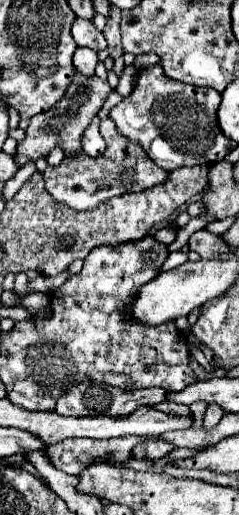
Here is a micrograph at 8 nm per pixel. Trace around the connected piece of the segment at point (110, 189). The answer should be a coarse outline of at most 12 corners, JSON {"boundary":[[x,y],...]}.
{"boundary":[[101,120],[107,148],[45,168],[59,204],[91,210],[167,180],[139,144]]}

